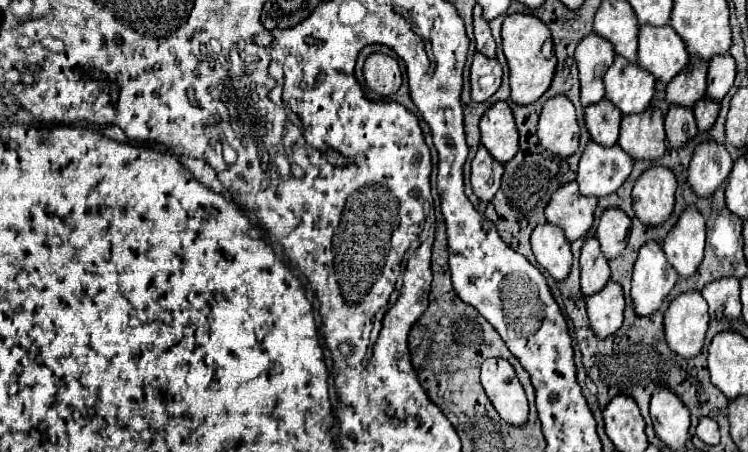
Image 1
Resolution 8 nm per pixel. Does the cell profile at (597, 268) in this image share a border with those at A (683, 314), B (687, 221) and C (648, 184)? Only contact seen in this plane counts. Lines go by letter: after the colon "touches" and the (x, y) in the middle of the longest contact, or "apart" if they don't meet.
A: apart
B: apart
C: apart

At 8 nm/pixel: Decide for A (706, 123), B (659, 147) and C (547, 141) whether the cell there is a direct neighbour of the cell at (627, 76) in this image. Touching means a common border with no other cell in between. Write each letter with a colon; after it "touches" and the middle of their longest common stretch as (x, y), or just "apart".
A: apart
B: touches (636, 113)
C: apart

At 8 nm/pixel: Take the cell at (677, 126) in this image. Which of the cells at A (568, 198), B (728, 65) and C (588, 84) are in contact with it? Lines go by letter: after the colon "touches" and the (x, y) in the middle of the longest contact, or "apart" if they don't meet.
A: apart
B: apart
C: apart

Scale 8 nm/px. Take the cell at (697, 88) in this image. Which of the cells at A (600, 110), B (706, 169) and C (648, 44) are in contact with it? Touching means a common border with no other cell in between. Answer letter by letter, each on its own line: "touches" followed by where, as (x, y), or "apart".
A: apart
B: apart
C: touches (681, 72)

